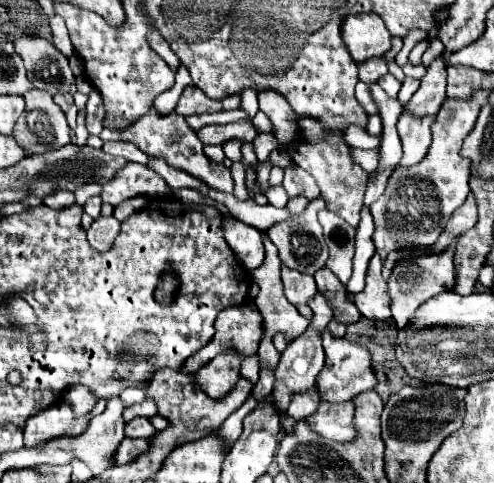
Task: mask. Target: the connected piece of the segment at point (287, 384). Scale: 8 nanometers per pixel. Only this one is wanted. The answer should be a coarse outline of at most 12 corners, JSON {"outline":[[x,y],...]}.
{"outline":[[320,293],[308,329],[286,347],[272,397],[280,411],[314,385],[332,309]]}

